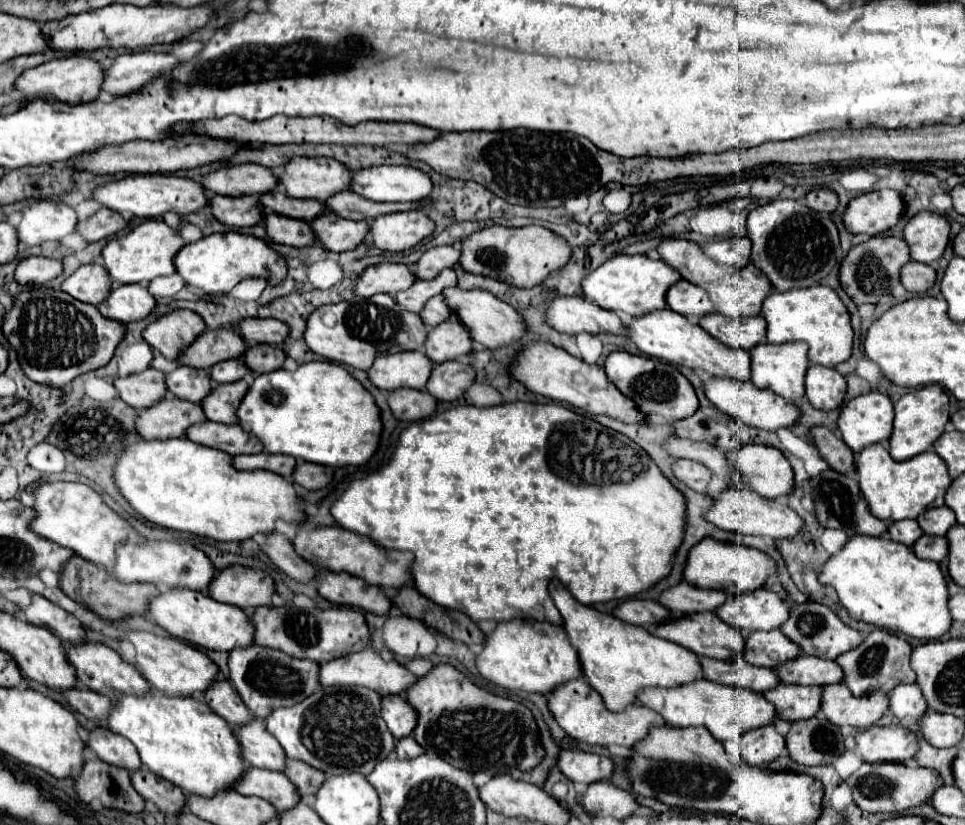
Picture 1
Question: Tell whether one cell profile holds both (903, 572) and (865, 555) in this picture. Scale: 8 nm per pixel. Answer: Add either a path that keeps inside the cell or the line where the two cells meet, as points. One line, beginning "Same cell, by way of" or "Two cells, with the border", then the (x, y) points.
Same cell, by way of (898, 572), (883, 554)

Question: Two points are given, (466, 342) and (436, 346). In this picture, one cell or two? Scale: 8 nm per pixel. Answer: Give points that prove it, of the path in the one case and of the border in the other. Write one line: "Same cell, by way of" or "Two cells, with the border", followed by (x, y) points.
Same cell, by way of (443, 346)

